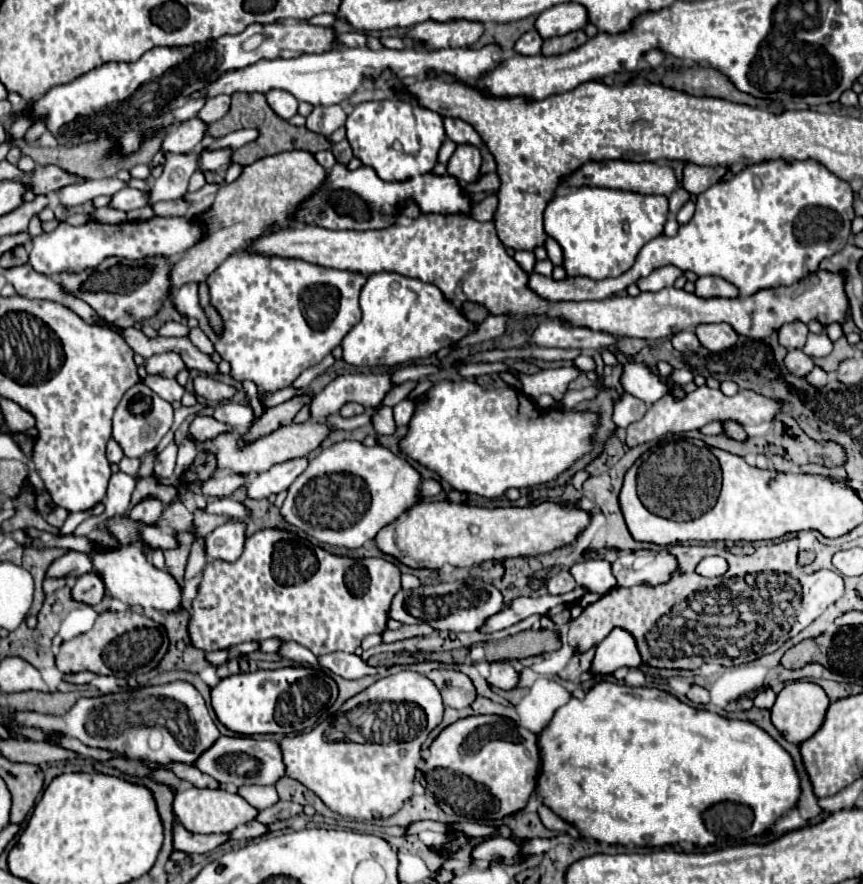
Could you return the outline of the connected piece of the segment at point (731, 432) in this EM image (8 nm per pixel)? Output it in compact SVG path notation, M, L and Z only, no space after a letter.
M724 420L722 428L724 428L724 436L730 438L730 440L736 440L736 442L746 442L748 440L744 424L740 424L736 420Z

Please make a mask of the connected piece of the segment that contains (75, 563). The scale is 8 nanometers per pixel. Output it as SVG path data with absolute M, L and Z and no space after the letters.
M66 552L62 558L54 560L50 570L48 570L48 576L54 576L54 578L60 578L60 576L82 576L86 572L90 572L94 568L92 560L88 554L82 554L82 552Z

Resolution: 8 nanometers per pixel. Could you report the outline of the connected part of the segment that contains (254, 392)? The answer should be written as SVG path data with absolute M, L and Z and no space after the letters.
M244 381L242 384L247 397L251 400L250 405L252 406L254 412L256 412L256 416L260 416L260 414L262 414L262 408L260 408L257 386L252 381Z

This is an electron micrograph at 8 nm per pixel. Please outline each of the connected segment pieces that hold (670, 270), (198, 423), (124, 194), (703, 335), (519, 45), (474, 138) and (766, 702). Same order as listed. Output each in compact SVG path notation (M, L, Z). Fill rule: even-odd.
M660 266L658 270L652 270L648 276L640 278L636 282L636 286L642 292L658 292L664 286L674 286L674 280L680 276L682 272L676 266Z
M196 416L194 420L192 420L192 424L190 424L190 434L192 434L192 438L196 438L196 440L200 440L200 442L210 442L210 440L214 440L216 436L220 436L220 434L226 434L226 432L230 432L230 430L234 430L232 426L228 426L228 424L222 424L222 422L218 422L218 420L214 420L212 416Z
M122 188L120 192L116 192L112 196L110 206L118 208L118 210L134 210L134 208L142 208L150 204L150 192L146 190L136 190L136 188Z
M698 324L694 334L698 336L700 344L710 352L722 352L736 344L738 334L730 324Z
M532 30L532 32L526 32L518 42L516 42L516 52L518 54L522 54L522 56L538 56L540 54L540 50L542 50L542 42L544 42L544 38L536 32L536 30Z
M444 118L444 128L446 128L446 136L450 140L454 140L456 144L470 144L470 146L476 146L476 148L484 148L480 134L470 124L466 124L464 120Z
M764 688L764 690L760 690L758 694L756 694L756 698L754 698L754 706L758 706L758 708L772 708L772 704L774 704L774 700L776 700L776 694L772 692L772 688Z

